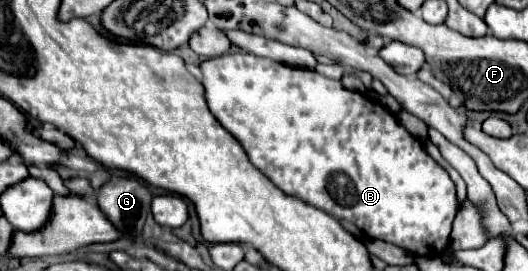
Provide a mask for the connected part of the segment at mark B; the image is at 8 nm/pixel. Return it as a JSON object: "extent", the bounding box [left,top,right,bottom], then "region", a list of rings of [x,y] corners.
{"extent":[199,53,459,255],"region":[[[237,53],[237,55],[221,55],[221,57],[213,57],[207,59],[199,65],[203,77],[201,83],[205,87],[205,97],[209,99],[207,105],[211,109],[211,113],[217,117],[217,121],[243,145],[243,149],[247,151],[251,163],[261,169],[277,187],[281,187],[285,193],[291,193],[295,197],[301,197],[303,201],[307,201],[313,207],[323,209],[325,213],[333,215],[335,219],[347,219],[353,225],[357,225],[363,233],[367,233],[373,239],[381,239],[387,243],[395,243],[399,247],[403,247],[405,251],[413,253],[413,255],[441,255],[449,249],[449,235],[451,235],[451,223],[455,219],[455,213],[459,209],[459,201],[455,195],[455,183],[449,179],[449,175],[427,155],[427,151],[423,149],[421,141],[417,137],[413,137],[403,125],[397,123],[395,115],[391,115],[379,101],[345,89],[341,81],[329,79],[319,75],[317,71],[311,69],[299,69],[299,67],[289,67],[283,63],[277,63],[273,59],[265,59],[265,57],[257,57],[251,53]]]}

